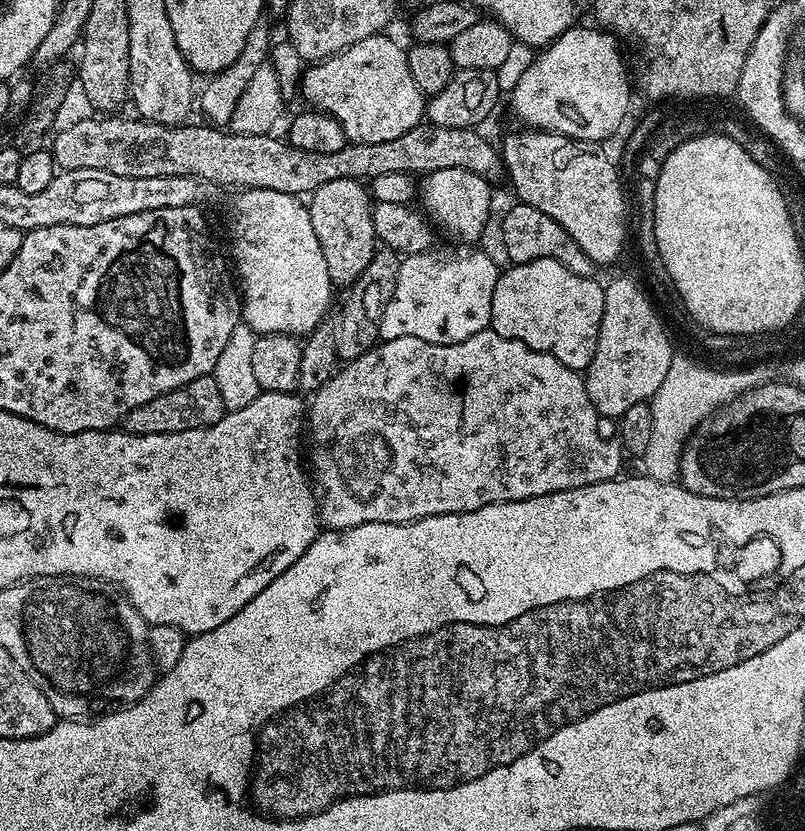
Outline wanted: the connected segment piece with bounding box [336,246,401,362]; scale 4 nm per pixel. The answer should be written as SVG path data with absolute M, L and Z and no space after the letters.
M377 247L370 266L366 266L366 270L362 270L360 277L350 285L349 292L352 293L340 308L340 324L336 331L336 355L341 361L357 360L376 347L380 340L382 314L386 310L386 302L390 302L390 294L394 292L400 262L401 257L391 248Z

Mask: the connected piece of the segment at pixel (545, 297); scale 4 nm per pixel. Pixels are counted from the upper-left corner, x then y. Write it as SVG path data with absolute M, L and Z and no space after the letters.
M542 258L525 264L512 264L497 275L490 328L502 334L502 338L521 340L526 346L550 354L568 368L583 373L594 358L603 309L604 284L601 281L596 281L592 276L574 274L574 270L562 266L562 262L557 260Z

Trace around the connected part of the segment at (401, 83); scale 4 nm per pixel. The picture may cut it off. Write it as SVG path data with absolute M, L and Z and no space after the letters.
M377 34L360 40L323 62L313 63L309 67L312 69L304 76L304 96L312 103L309 105L335 116L344 128L345 137L358 144L390 142L406 134L406 130L417 127L426 116L426 97L418 90L414 77L410 75L407 51L386 37L387 35Z

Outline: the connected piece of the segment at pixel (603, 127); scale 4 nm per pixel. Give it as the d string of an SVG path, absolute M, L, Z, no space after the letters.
M573 26L564 31L547 45L533 59L532 64L518 78L516 87L511 89L512 104L516 107L516 116L521 120L521 125L532 130L556 132L560 136L567 136L574 140L587 140L601 142L612 131L623 125L623 116L630 112L628 99L632 92L628 89L628 72L624 69L624 60L620 57L618 41L611 32L601 30L599 27L580 28Z

